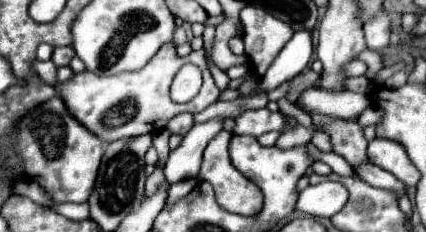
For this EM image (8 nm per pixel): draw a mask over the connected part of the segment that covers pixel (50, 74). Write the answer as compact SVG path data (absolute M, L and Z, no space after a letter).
M35 61L33 63L33 69L41 75L43 81L47 81L49 85L55 85L57 83L57 67L51 63L51 61L45 61L45 63L39 63Z

